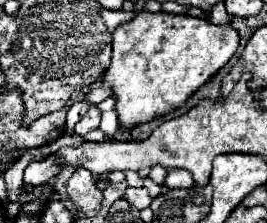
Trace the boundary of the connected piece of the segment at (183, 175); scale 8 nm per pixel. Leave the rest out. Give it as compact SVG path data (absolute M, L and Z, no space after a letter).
M168 170L164 186L168 186L168 188L190 188L190 186L194 186L194 180L192 180L192 174L188 174L186 170Z

